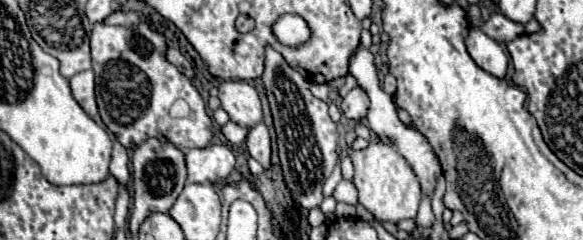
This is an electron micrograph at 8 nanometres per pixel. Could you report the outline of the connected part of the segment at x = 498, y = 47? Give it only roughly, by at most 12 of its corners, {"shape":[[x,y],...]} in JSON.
{"shape":[[471,27],[467,51],[487,73],[503,79],[509,55],[501,43]]}

